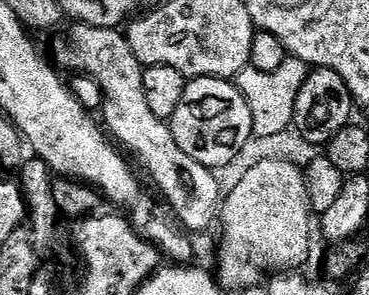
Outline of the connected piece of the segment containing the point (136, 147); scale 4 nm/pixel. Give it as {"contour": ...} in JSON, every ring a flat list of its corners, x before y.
{"contour":[[82,25,72,28,67,39,56,41,54,62,60,68,68,67,71,73,88,75,97,81,97,85,101,85,101,123,108,136,124,152,139,158,144,169,151,174,152,181,159,186,160,193,164,195,162,198,184,224,207,223,214,215,216,218,221,211,221,191,219,195,216,172,193,161,193,157,189,157,181,145,177,145,170,122,157,117,157,113,149,109,149,101,145,97,145,68,139,64,137,57,133,57,133,49,129,49,126,34,119,29,97,29]]}

